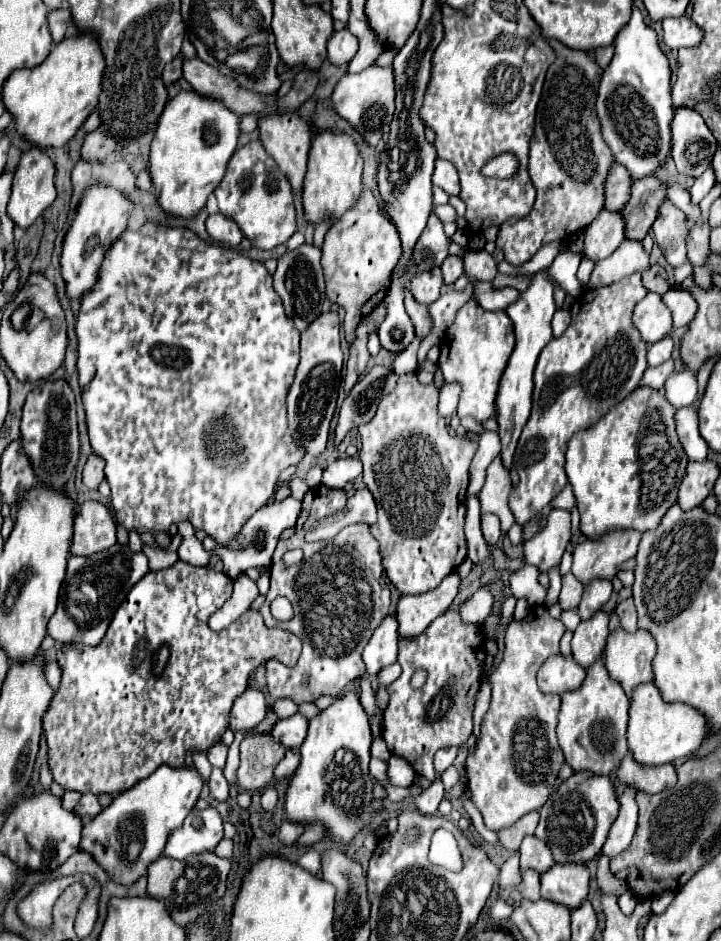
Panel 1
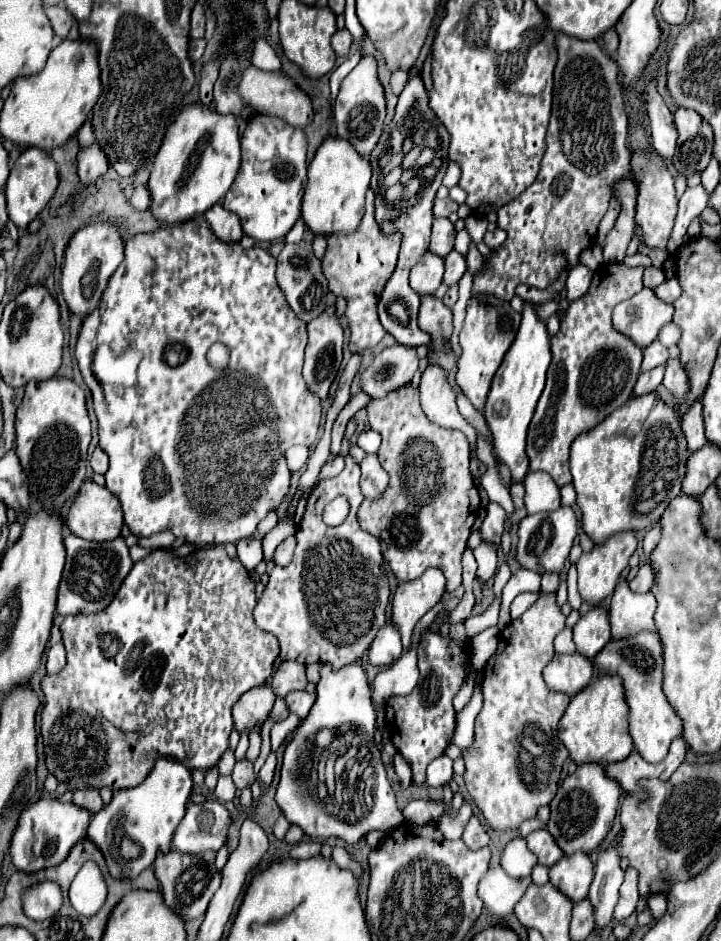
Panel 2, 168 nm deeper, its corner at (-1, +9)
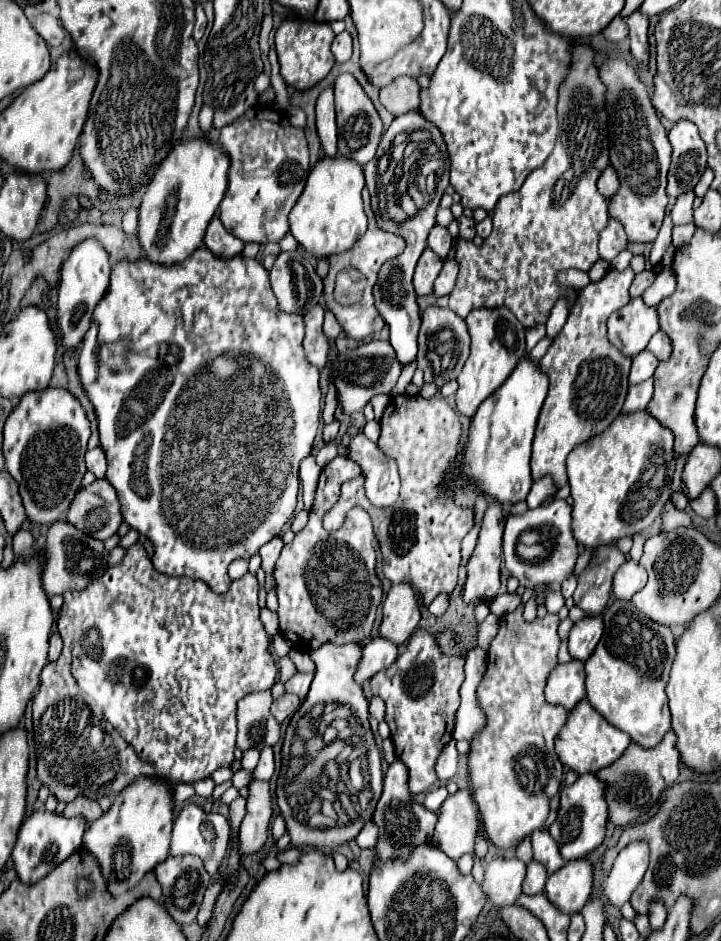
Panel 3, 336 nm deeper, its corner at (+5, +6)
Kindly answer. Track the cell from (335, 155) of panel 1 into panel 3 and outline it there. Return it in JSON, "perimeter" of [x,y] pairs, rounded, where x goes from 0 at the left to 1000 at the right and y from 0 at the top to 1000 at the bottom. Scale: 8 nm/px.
{"perimeter":[[[451,166],[429,183],[420,206],[401,227],[404,249],[437,274],[454,274],[487,264],[490,255],[506,249],[509,230],[503,225],[501,202],[506,198],[503,179],[476,166]]]}

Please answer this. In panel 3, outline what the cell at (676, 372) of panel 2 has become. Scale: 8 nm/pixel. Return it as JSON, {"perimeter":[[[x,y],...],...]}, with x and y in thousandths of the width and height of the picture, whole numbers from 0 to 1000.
{"perimeter":[[[911,353],[903,361],[900,361],[900,368],[897,368],[900,374],[906,374],[914,385],[925,385],[928,378],[931,378],[931,361],[922,353]]]}

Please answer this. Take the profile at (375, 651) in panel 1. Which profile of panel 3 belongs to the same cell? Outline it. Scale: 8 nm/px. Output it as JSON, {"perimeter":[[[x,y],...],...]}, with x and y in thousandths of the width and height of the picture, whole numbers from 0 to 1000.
{"perimeter":[[[528,676],[515,678],[503,687],[503,697],[501,697],[492,723],[498,727],[503,727],[506,723],[520,718],[523,714],[540,710],[551,701],[551,697],[553,697],[553,693],[551,693],[551,687],[545,682],[540,682],[537,678],[528,678]]]}

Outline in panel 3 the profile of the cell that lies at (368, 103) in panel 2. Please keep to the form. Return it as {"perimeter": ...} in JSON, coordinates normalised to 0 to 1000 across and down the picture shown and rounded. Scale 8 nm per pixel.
{"perimeter":[[[473,79],[465,85],[465,121],[470,140],[470,164],[506,176],[520,166],[520,159],[531,142],[531,132],[517,108],[512,106],[512,102],[506,100],[506,96],[501,94],[501,89],[492,85],[490,79]]]}

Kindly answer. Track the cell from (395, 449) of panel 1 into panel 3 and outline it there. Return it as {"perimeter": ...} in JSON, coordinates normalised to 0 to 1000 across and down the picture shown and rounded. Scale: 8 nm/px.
{"perimeter":[[[562,419],[545,421],[531,438],[531,444],[528,444],[528,465],[526,465],[523,474],[531,478],[534,485],[551,489],[553,506],[559,512],[553,531],[540,540],[517,540],[512,536],[512,531],[506,529],[503,519],[498,516],[498,508],[495,508],[495,510],[481,512],[473,519],[473,527],[470,527],[467,538],[459,540],[456,546],[451,546],[451,550],[448,550],[448,559],[454,563],[467,563],[476,557],[479,546],[487,540],[492,540],[492,538],[503,540],[515,548],[517,563],[520,563],[520,570],[523,570],[523,576],[528,582],[531,610],[545,621],[564,618],[564,621],[576,623],[592,644],[601,640],[601,635],[606,631],[628,629],[628,625],[634,621],[634,606],[639,599],[639,574],[656,561],[656,542],[637,538],[631,533],[631,525],[628,525],[631,510],[628,510],[626,502],[631,497],[637,468],[639,468],[637,440],[612,421],[603,421],[598,425],[587,425],[584,421],[562,421]]]}

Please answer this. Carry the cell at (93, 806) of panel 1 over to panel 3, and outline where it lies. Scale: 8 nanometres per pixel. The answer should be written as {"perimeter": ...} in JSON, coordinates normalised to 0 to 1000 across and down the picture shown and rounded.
{"perimeter":[[[107,846],[101,852],[96,852],[90,857],[90,863],[87,865],[96,867],[96,869],[115,867],[121,874],[129,874],[129,871],[135,871],[143,865],[143,861],[137,859],[135,850],[126,850],[121,846]]]}

